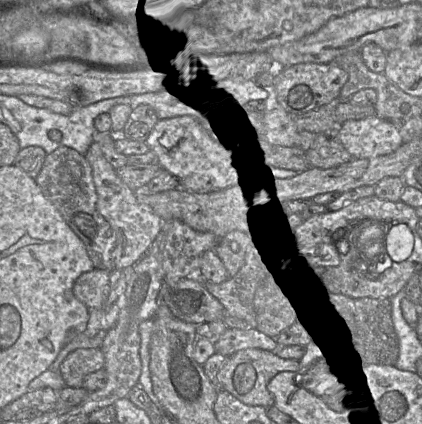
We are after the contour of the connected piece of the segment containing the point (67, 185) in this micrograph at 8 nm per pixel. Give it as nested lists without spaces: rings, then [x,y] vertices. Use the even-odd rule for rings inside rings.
[[[59,147],[47,154],[36,182],[45,197],[60,212],[65,222],[82,240],[95,268],[115,272],[113,249],[116,233],[109,222],[97,211],[97,192],[92,169],[85,155],[69,147]]]

